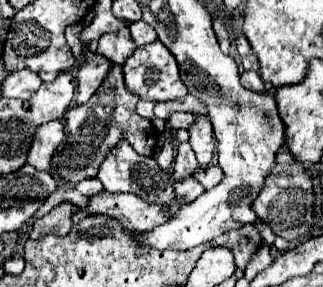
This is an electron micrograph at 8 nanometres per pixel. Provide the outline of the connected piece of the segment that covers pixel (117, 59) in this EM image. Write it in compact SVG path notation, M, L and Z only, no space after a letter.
M129 29L123 31L115 31L115 33L105 33L99 39L99 47L97 53L101 53L103 57L107 57L113 63L123 65L125 59L135 51L135 43L129 35Z

